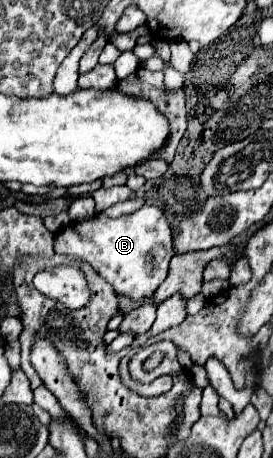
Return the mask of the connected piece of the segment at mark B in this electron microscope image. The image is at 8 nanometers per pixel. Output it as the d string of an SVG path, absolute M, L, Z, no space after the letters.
M143 205L135 213L121 215L117 219L99 213L89 221L71 223L55 235L55 253L85 259L103 279L107 279L115 293L127 295L133 301L155 293L155 289L167 277L169 261L175 255L169 223L163 211L151 205Z

